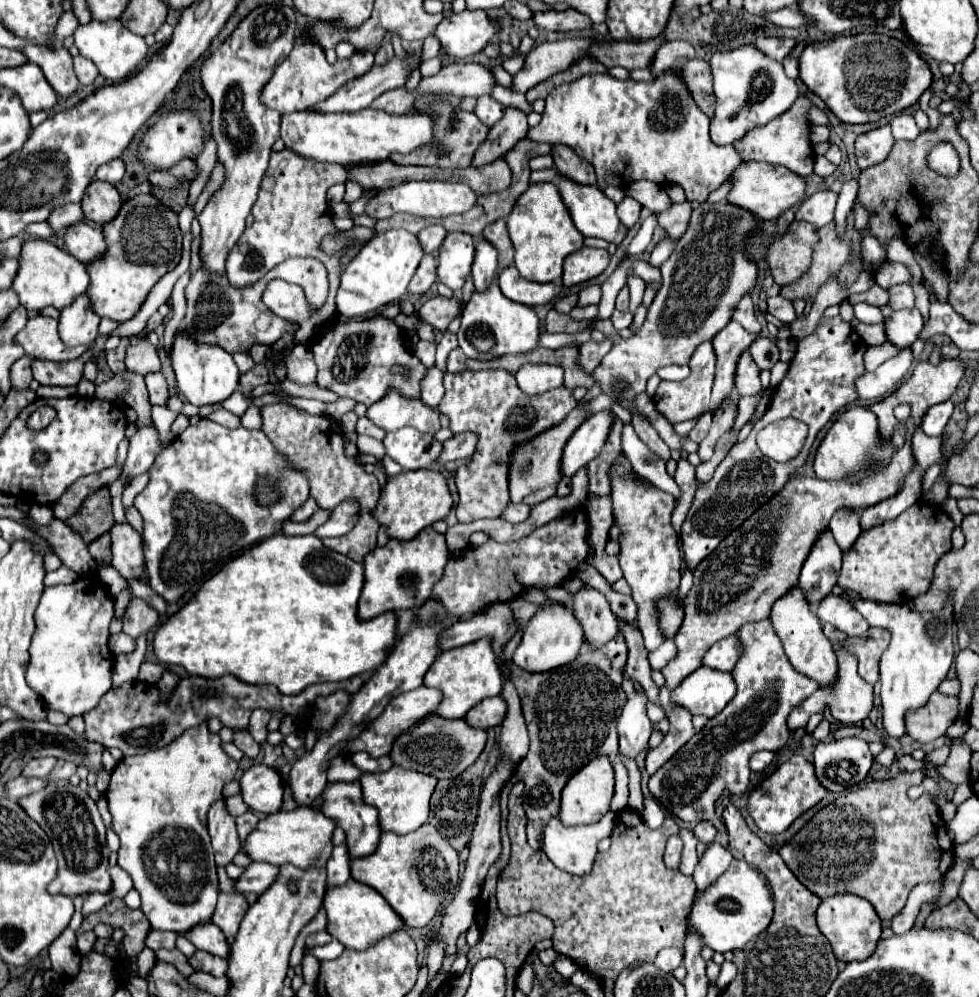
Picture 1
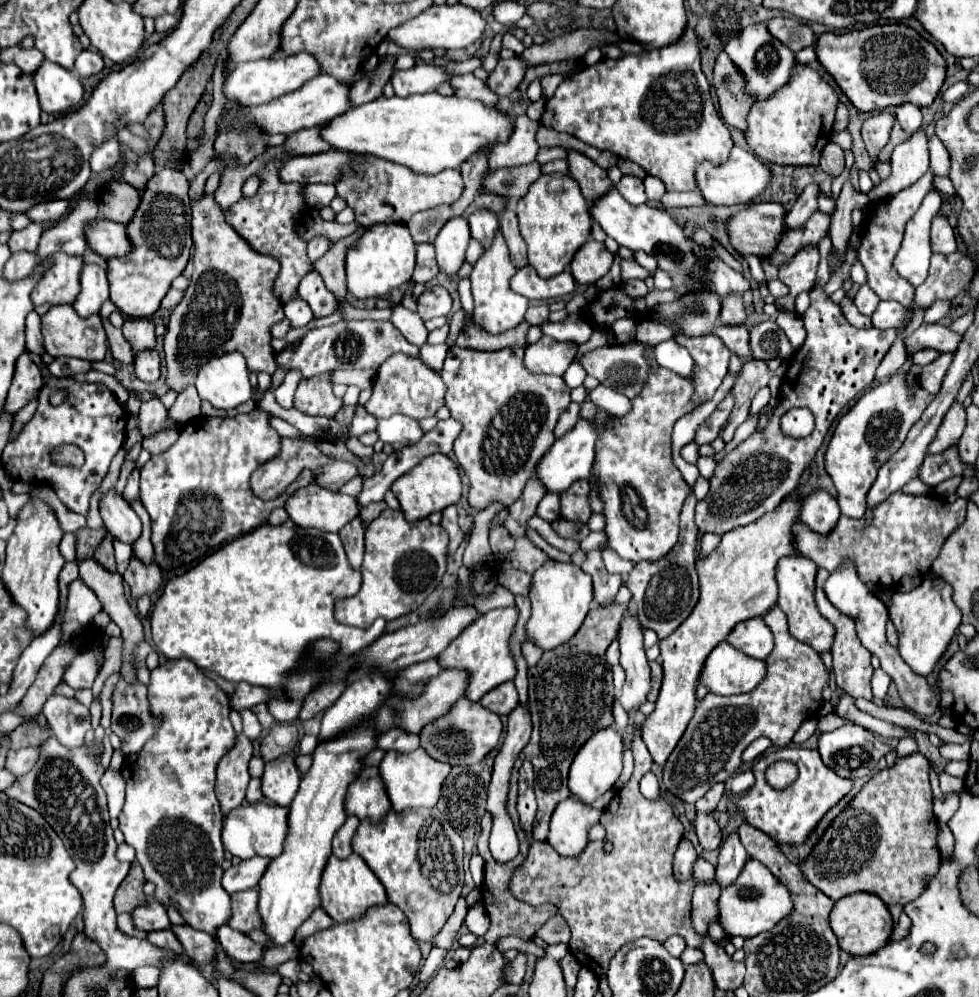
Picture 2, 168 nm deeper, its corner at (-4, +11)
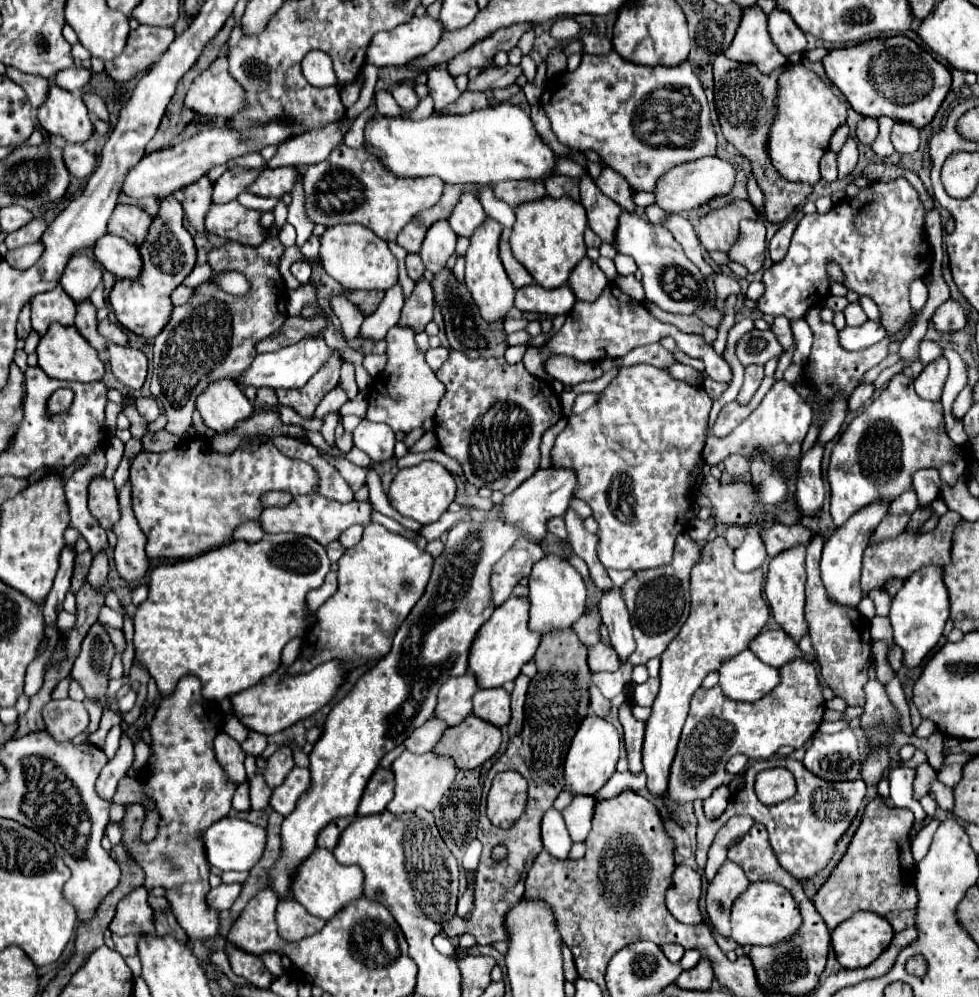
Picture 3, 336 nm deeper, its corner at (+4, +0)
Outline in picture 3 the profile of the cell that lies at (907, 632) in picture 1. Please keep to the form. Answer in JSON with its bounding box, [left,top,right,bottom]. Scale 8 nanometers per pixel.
[890,565,950,667]

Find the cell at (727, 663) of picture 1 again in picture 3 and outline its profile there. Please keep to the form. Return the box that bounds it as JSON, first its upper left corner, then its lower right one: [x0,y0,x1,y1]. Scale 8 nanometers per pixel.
[750,629,812,667]

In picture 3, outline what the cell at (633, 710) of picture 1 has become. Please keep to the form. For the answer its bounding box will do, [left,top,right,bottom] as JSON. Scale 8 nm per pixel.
[600,585,634,663]

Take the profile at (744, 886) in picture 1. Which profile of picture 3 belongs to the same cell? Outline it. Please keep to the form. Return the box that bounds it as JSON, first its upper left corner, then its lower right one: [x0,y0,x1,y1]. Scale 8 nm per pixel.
[732,883,802,947]

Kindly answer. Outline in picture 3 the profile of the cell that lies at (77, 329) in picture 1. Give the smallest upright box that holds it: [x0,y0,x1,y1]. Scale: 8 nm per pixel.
[62,253,102,299]

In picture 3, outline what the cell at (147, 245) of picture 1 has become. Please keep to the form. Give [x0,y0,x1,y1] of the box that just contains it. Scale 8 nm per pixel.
[110,195,196,339]

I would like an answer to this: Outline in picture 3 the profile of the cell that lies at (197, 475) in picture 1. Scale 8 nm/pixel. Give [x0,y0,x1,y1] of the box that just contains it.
[130,437,318,559]

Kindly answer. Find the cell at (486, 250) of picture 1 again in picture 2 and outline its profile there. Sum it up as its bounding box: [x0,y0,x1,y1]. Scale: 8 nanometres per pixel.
[468,210,498,248]

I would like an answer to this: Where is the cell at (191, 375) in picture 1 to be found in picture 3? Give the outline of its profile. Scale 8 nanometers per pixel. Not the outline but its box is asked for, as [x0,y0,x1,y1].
[196,379,254,433]

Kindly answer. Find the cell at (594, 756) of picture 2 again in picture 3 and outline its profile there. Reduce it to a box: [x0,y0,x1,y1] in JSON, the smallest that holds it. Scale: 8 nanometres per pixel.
[564,715,620,795]

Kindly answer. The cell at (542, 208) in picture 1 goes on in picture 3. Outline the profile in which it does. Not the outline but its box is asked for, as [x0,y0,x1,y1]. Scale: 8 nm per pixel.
[510,197,586,289]

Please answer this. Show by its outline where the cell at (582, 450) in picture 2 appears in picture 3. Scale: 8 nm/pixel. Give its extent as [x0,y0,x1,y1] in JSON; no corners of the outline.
[272,469,576,899]

